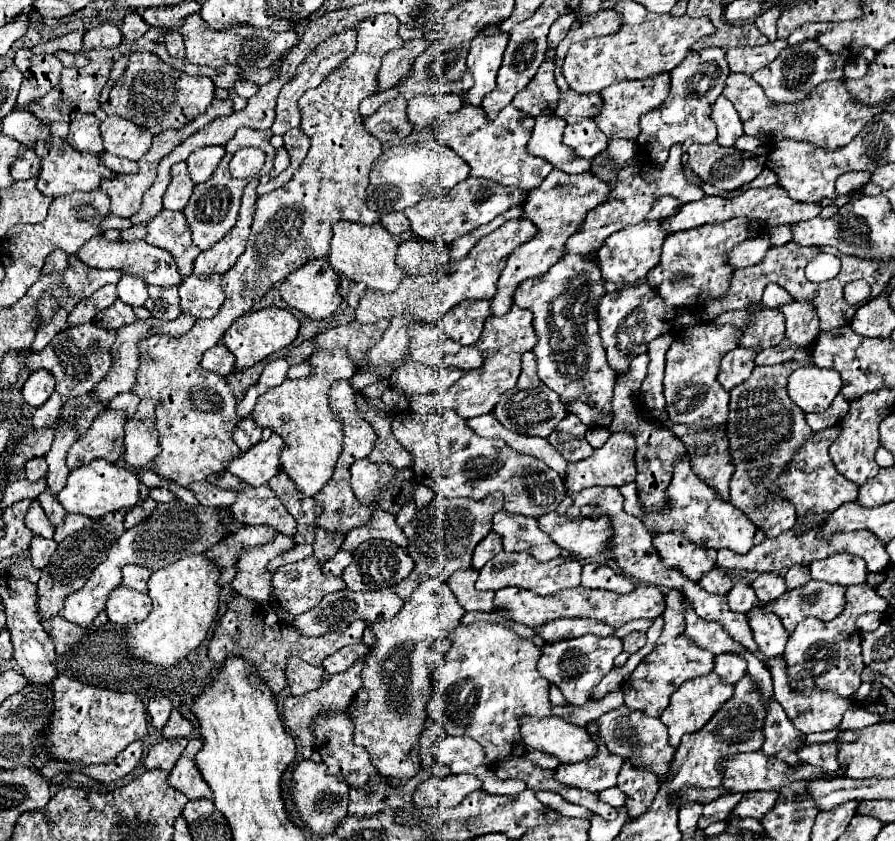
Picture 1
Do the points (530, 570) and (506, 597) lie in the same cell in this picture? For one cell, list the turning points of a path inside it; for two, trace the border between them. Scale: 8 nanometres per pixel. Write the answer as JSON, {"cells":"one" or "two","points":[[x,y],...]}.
{"cells":"two","points":[[495,591],[506,587],[515,587],[530,590],[541,596],[550,596],[561,592],[561,590],[581,585]]}

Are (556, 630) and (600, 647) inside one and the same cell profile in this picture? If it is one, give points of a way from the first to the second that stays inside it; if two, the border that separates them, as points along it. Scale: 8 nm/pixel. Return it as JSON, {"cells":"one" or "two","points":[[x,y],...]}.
{"cells":"two","points":[[546,643],[555,643],[559,640],[578,638],[579,636],[584,636],[585,634],[594,634],[595,636],[602,637],[613,635]]}

